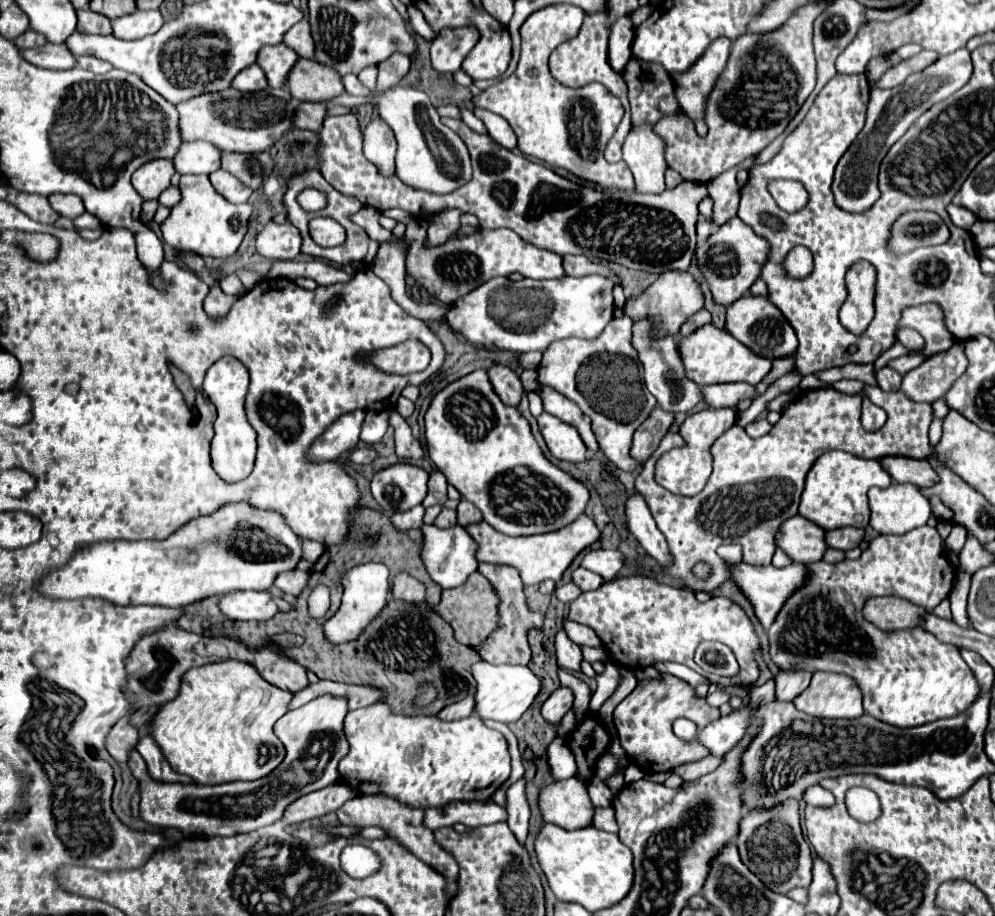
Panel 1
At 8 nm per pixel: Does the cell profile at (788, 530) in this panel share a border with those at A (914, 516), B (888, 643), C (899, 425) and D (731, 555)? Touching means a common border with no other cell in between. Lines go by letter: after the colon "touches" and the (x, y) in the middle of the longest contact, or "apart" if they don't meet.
A: apart
B: touches (814, 561)
C: touches (779, 528)
D: apart

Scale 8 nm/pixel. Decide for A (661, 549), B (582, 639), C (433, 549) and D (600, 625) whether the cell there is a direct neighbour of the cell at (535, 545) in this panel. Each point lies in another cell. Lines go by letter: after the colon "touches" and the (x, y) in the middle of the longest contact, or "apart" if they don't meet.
A: apart
B: apart
C: touches (475, 541)
D: apart

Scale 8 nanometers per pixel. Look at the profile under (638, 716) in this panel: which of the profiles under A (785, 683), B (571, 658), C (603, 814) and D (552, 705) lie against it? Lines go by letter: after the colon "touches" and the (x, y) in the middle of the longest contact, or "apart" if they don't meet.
A: apart
B: apart
C: apart
D: apart

